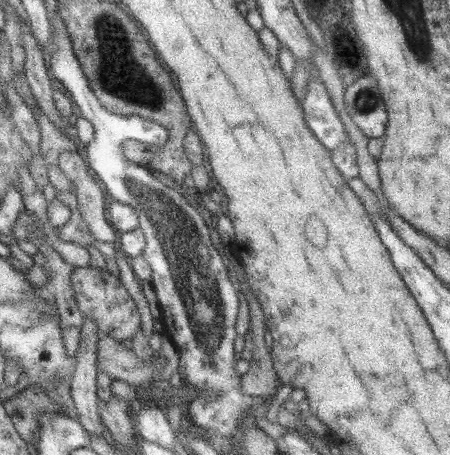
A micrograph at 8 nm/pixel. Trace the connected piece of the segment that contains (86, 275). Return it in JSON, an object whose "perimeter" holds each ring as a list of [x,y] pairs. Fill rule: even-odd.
{"perimeter":[[[97,266],[89,268],[73,267],[70,281],[73,297],[77,301],[77,308],[84,318],[90,318],[102,334],[112,336],[119,342],[134,338],[141,327],[141,319],[139,319],[141,315],[139,315],[133,298],[123,287],[119,278],[108,270],[104,271]]]}

